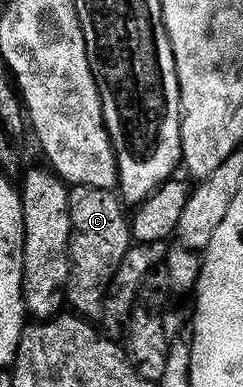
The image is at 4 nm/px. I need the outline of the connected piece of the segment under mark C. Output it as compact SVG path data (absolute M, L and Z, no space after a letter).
M75 184L69 189L69 194L71 281L68 300L71 305L74 303L75 313L95 318L102 312L102 303L105 300L107 303L121 259L132 245L130 221L117 191Z

